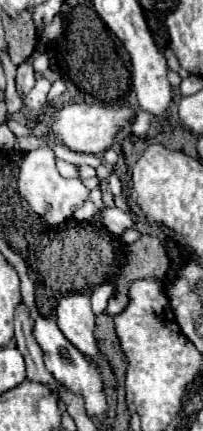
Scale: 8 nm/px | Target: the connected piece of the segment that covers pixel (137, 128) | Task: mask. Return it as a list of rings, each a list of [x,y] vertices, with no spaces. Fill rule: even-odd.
[[[141,110],[141,112],[137,114],[135,124],[131,126],[131,132],[133,132],[137,138],[145,138],[147,128],[149,128],[149,122],[151,122],[151,114],[149,114],[149,112],[145,112],[145,110]]]

